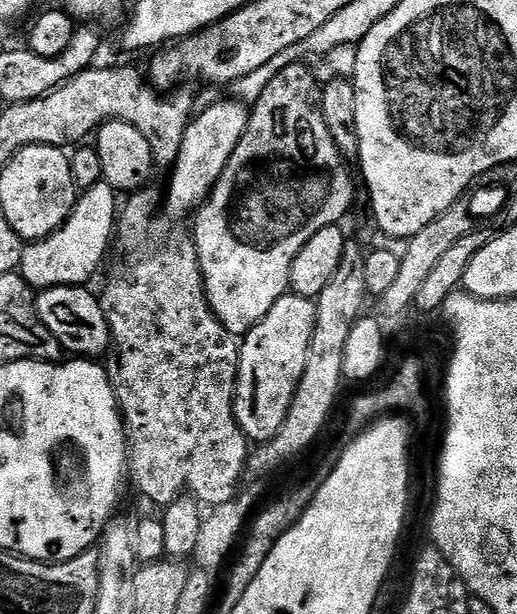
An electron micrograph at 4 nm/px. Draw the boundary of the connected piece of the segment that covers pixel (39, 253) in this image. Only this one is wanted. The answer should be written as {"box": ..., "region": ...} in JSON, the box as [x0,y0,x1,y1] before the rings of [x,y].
{"box":[17,182,117,290],"region":[[[100,182],[89,191],[82,193],[76,199],[71,216],[53,234],[49,234],[43,240],[30,241],[24,247],[21,254],[21,262],[17,269],[24,282],[31,285],[32,289],[42,290],[45,288],[56,288],[57,286],[83,286],[95,276],[95,271],[103,264],[107,256],[107,247],[112,246],[113,237],[117,232],[117,204],[115,208],[117,193],[114,188]]]}

